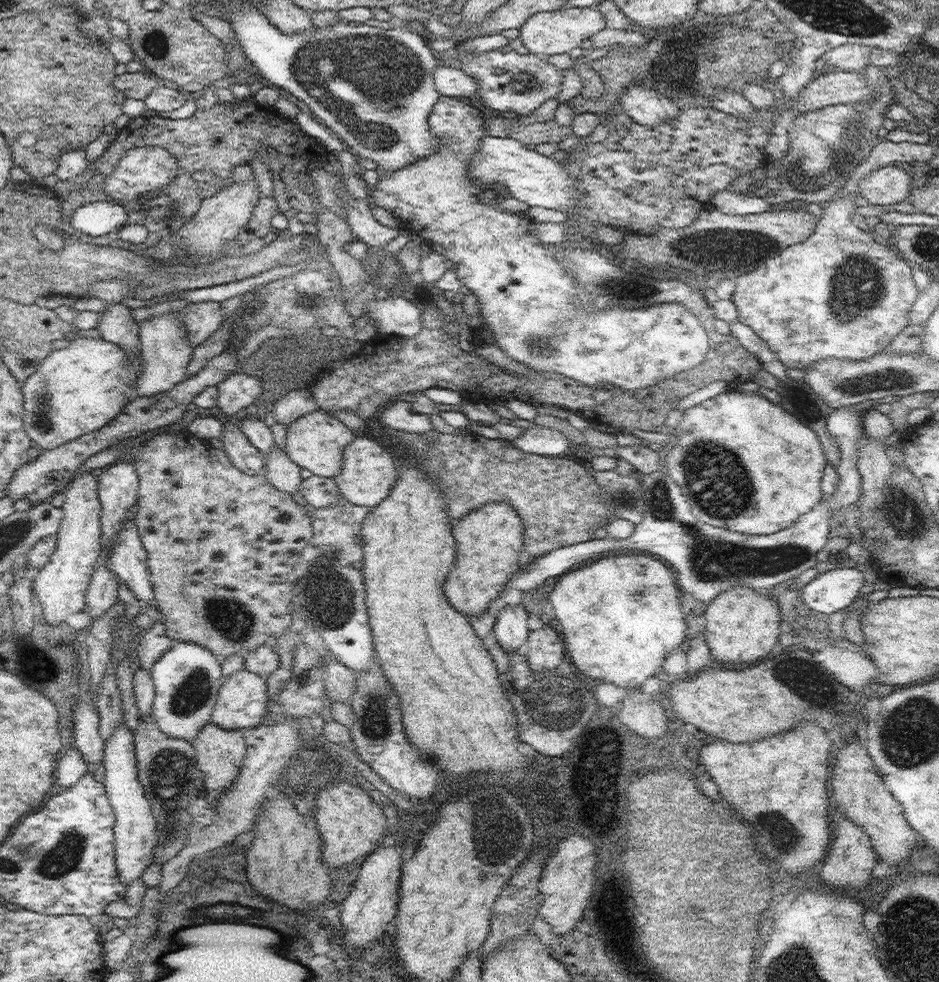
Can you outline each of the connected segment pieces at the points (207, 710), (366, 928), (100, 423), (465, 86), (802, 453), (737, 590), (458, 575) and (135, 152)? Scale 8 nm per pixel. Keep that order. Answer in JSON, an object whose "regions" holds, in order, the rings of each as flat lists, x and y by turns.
{"regions":[[[175,641,154,664,151,675,155,684,155,697,151,712,162,733,192,743,202,727,211,721,218,689,225,679,221,663,212,653,198,643]],[[382,843,376,850,373,850,362,863,360,874,353,884,353,890,344,899,341,912,341,926,346,930,345,947,349,953,368,948,368,944,376,938,378,934,386,932,388,922,396,916,398,912,398,902,400,902,400,866,402,866,402,846,392,846]],[[101,336,71,340,66,348,53,350,21,384,23,428,42,450,50,450,106,426,135,397,142,363,140,351,127,355]],[[437,65,433,77,436,90,442,96,476,98,478,90,476,81,459,66]],[[732,387,718,394,715,398,710,398,710,400,702,402,702,404,696,404,696,406,692,406,689,410,685,410,674,430,678,437,678,443,670,449,668,455,663,457,664,468,667,469,669,477,682,489,686,500,692,506,692,512,696,514,696,518,702,520,702,522,706,522,706,524,712,524,712,526,728,526,728,529,744,534,767,535,788,528,788,526,793,525,803,514,810,512,814,506,818,506,820,502,824,501,821,491,821,478,828,462,819,436,812,428,804,425,793,414,784,410,782,406,773,404,770,400,758,396,758,394,736,391]],[[748,585,733,586,707,604,708,608,703,613,706,619,703,633,711,648,712,658,725,669,744,669,754,665,760,658,766,658,779,643,782,626,780,610,778,602,774,602,767,592,756,592]],[[491,502,466,514,454,528,456,538,455,561,448,580,444,584,448,602,462,616,480,616,488,610,490,603,500,598,507,582,522,565,518,563,518,554,524,544,523,520,517,510,507,502]],[[142,146,128,150,114,167,114,172,104,180,104,193,116,202,139,201,150,192,158,192,178,178,176,158,160,146]]]}

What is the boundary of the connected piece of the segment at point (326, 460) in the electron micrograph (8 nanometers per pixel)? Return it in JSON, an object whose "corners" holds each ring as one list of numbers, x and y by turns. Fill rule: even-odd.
{"corners":[[320,410,303,414,288,424,287,431,285,448,288,456,302,469,326,478,336,477,342,472,344,447,356,437,340,419]]}

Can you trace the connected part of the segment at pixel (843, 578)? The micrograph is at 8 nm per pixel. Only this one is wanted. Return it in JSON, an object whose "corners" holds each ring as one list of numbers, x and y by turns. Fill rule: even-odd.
{"corners":[[835,568,820,573,801,588,800,600,816,614,826,617,850,607,865,584,858,568]]}

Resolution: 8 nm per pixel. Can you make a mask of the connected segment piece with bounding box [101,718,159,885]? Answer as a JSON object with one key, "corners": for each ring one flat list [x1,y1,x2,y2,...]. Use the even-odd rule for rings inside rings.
{"corners":[[123,718,115,729,116,732,108,738,108,742,105,742,101,765,105,779,102,783,115,814,115,863,119,874,118,880,129,885,137,878,141,878,144,870,150,866,159,840,156,834,156,818,138,778,134,736]]}

